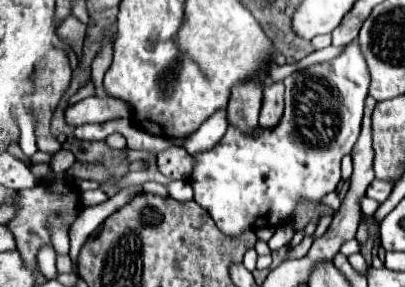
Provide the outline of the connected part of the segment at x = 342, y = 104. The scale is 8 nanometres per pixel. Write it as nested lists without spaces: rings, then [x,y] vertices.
[[[358,42],[346,46],[346,50],[330,60],[296,72],[284,80],[286,84],[286,112],[278,128],[262,130],[254,136],[244,136],[236,128],[228,126],[226,136],[208,152],[196,156],[196,168],[190,176],[194,188],[194,200],[208,210],[216,226],[226,236],[242,236],[246,230],[256,228],[278,228],[290,220],[294,210],[306,202],[306,214],[310,222],[324,216],[332,216],[334,210],[322,202],[328,192],[334,192],[340,182],[340,160],[350,154],[358,136],[364,110],[364,98],[368,96],[370,74]]]

